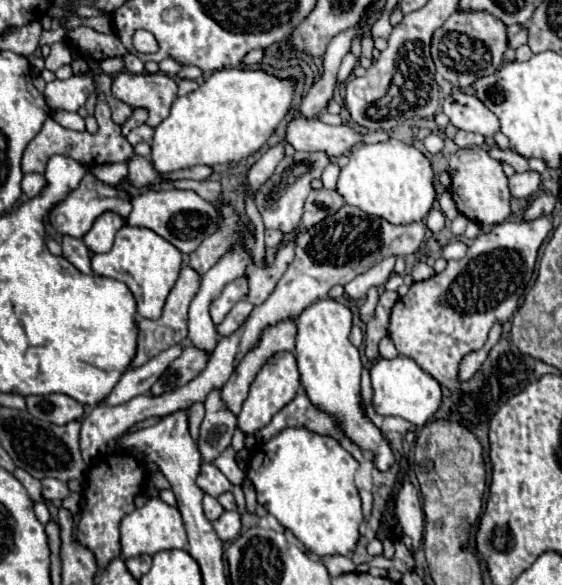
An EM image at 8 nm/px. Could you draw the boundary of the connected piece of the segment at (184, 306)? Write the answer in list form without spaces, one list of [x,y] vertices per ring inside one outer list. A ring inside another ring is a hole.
[[[184,264],[182,270],[180,270],[180,276],[178,276],[178,282],[174,284],[174,288],[170,290],[170,294],[166,298],[162,316],[158,320],[146,320],[146,318],[142,318],[142,316],[136,314],[138,350],[136,350],[136,356],[130,362],[130,368],[138,368],[138,366],[146,364],[150,358],[158,356],[162,350],[168,350],[170,346],[178,344],[178,340],[186,340],[186,336],[188,336],[188,308],[190,308],[192,298],[198,292],[198,282],[200,282],[198,274]]]

